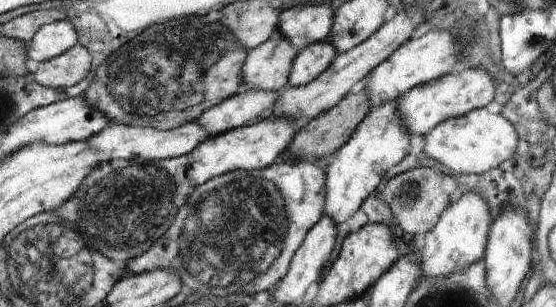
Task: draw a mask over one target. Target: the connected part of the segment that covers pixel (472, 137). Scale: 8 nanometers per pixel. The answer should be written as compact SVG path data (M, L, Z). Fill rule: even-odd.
M484 107L435 126L425 135L424 152L454 173L481 175L512 158L518 144L515 128L501 114L492 114Z

